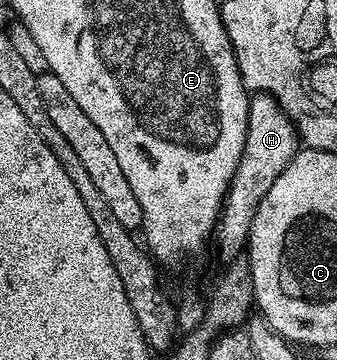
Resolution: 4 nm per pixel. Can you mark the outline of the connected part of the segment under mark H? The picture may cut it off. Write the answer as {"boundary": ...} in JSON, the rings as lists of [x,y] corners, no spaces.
{"boundary":[[[253,92],[248,98],[248,126],[246,143],[242,147],[242,159],[234,171],[234,179],[224,196],[224,207],[214,230],[215,244],[220,244],[220,253],[225,259],[239,258],[245,252],[254,215],[260,201],[270,191],[274,179],[286,171],[286,163],[300,152],[302,142],[296,125],[282,111],[282,107],[269,93]]]}

